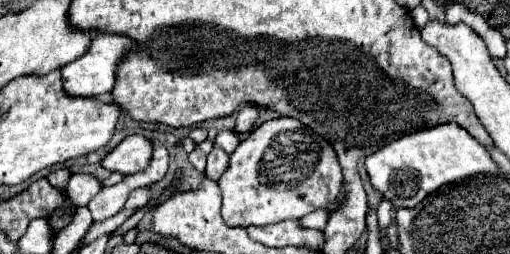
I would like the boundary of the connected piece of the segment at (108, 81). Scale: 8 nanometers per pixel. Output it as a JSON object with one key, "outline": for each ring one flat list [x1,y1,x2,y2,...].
{"outline":[[94,32,90,48,76,58,74,62,66,64,62,68,62,88,72,98,92,98,104,92,110,92,116,80,116,66,120,62,120,56,124,56,128,50,136,50,136,42,132,38,124,38,122,34,108,34,108,32]]}

